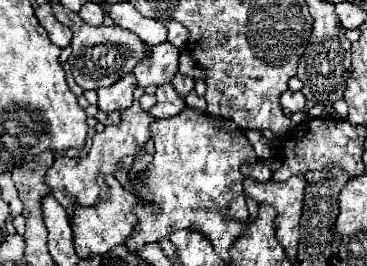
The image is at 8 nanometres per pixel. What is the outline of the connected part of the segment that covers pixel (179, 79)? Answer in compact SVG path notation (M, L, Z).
M175 73L173 79L171 79L173 87L179 91L181 97L185 97L189 91L193 91L193 77L187 77L187 75L181 75L181 73Z

